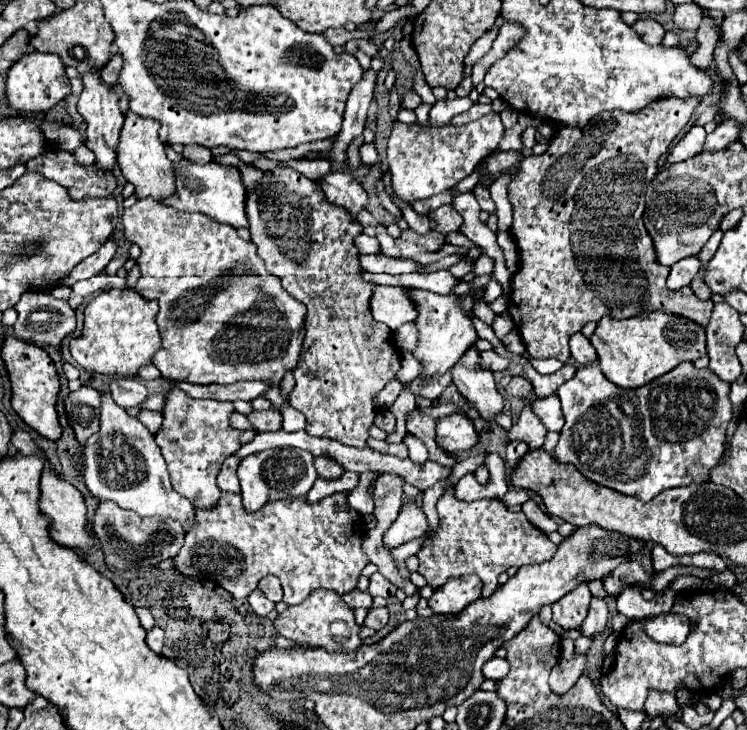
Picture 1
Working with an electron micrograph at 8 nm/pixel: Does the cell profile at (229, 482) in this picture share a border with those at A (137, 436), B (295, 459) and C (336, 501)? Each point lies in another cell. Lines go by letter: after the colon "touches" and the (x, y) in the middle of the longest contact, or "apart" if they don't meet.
A: apart
B: touches (238, 478)
C: touches (231, 492)

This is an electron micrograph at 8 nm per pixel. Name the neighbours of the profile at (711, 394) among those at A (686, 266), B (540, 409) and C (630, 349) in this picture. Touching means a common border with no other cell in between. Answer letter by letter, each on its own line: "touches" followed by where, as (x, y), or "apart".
A: apart
B: touches (561, 410)
C: touches (638, 386)

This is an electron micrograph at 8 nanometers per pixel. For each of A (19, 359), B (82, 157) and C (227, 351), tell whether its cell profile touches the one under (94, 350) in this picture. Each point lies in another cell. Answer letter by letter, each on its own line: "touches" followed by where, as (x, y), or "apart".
A: apart
B: apart
C: touches (154, 319)

